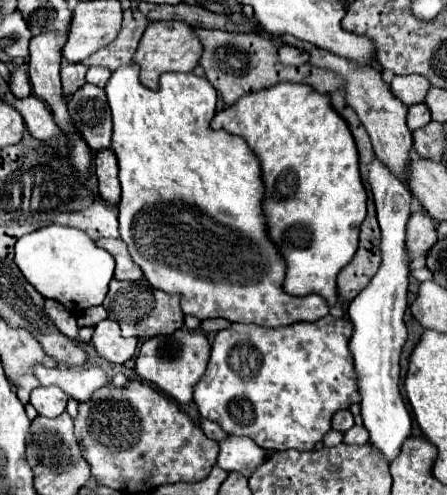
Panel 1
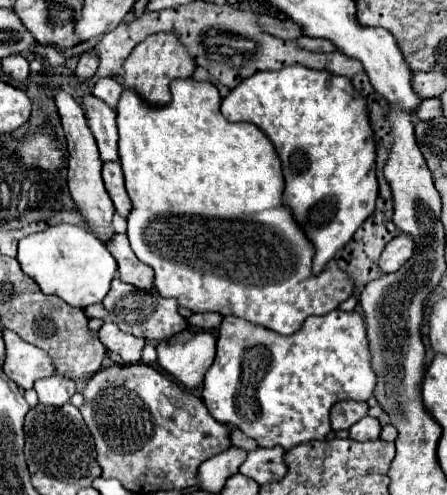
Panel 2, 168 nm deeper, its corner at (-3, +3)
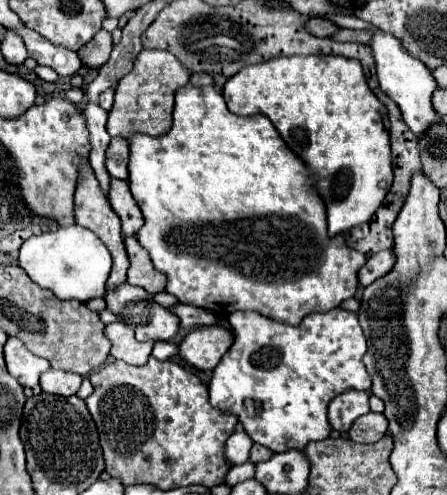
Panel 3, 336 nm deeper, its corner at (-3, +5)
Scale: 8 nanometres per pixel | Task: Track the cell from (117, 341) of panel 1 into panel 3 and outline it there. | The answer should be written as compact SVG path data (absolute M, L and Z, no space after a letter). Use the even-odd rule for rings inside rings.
M122 322L108 324L104 334L112 342L110 354L118 360L124 360L126 364L132 364L132 366L142 366L148 360L152 346L154 346L152 340L138 342L134 338L134 330Z

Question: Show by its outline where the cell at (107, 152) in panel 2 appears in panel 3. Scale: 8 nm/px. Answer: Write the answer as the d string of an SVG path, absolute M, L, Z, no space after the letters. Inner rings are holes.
M114 136L106 150L106 168L114 178L128 178L128 142L122 136Z

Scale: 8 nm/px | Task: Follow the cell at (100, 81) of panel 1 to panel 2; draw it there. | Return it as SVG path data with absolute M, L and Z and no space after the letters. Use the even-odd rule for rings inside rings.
M100 78L96 82L96 86L92 88L92 94L100 100L104 100L104 104L110 104L112 110L116 110L116 104L120 100L120 94L122 94L122 86L114 80L114 78Z

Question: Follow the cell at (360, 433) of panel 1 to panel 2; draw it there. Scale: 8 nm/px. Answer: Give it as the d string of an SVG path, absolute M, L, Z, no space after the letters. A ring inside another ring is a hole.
M364 416L364 418L358 420L348 432L350 432L350 438L352 438L352 440L368 442L368 440L380 438L380 430L382 430L382 424L378 422L378 418Z

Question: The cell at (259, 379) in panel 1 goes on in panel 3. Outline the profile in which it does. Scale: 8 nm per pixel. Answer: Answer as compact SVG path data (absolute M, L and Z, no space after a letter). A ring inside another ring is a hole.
M342 308L324 314L316 312L308 314L298 326L272 322L256 312L232 312L228 322L234 330L234 342L212 372L208 384L210 404L220 412L238 416L244 432L272 452L284 452L288 448L302 450L308 442L328 438L332 430L326 416L330 400L346 390L370 390L370 376L362 362L362 356L366 354L366 338L356 312L346 312Z

